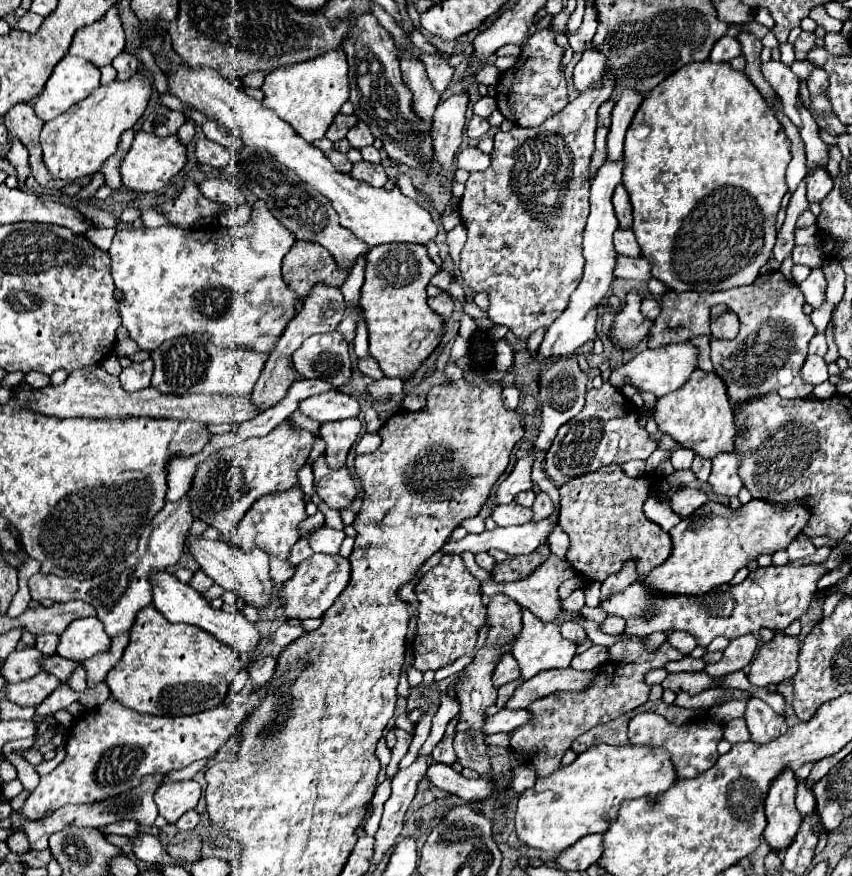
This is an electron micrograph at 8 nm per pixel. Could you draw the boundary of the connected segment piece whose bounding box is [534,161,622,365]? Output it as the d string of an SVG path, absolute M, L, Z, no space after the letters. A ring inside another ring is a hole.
M622 161L620 163L604 163L594 181L592 181L592 189L590 189L590 215L588 215L588 223L584 229L584 275L582 281L578 285L578 289L572 293L568 307L564 309L564 313L548 327L542 345L538 347L538 353L534 357L536 365L546 365L550 359L560 359L560 357L570 357L574 355L574 351L584 345L586 341L596 339L596 317L598 317L598 305L602 301L602 297L606 297L606 293L610 291L614 277L614 267L616 267L616 249L612 243L612 235L618 229L618 219L614 215L614 207L612 207L612 193L614 189L622 183Z

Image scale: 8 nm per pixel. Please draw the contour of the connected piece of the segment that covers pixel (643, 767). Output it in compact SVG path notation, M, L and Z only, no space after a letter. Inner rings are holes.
M594 745L550 777L538 777L536 785L520 795L516 835L528 847L562 853L584 835L606 833L624 799L638 799L644 795L656 797L674 781L676 771L664 751L638 745Z

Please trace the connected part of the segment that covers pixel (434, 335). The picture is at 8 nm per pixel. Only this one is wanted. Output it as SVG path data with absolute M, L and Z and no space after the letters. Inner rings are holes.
M378 245L378 247L372 247L366 255L360 305L362 305L364 321L368 327L370 355L378 361L386 377L408 379L414 373L414 369L436 349L436 345L442 339L444 321L426 303L428 299L426 287L436 273L438 273L438 265L430 259L424 245Z

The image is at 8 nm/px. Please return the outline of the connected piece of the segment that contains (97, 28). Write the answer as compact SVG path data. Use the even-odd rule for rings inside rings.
M112 5L100 21L76 31L70 45L70 55L84 57L96 67L102 67L112 63L112 59L124 49L126 35L118 17L117 5Z

